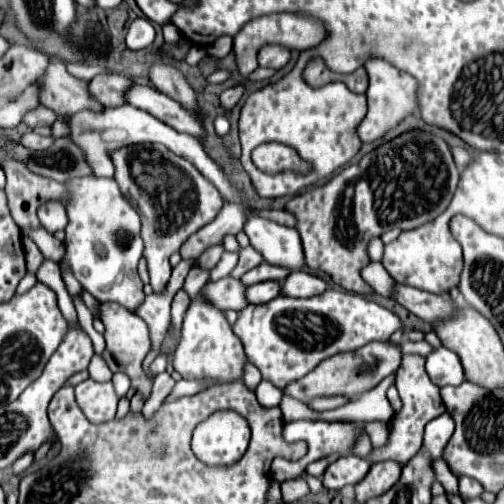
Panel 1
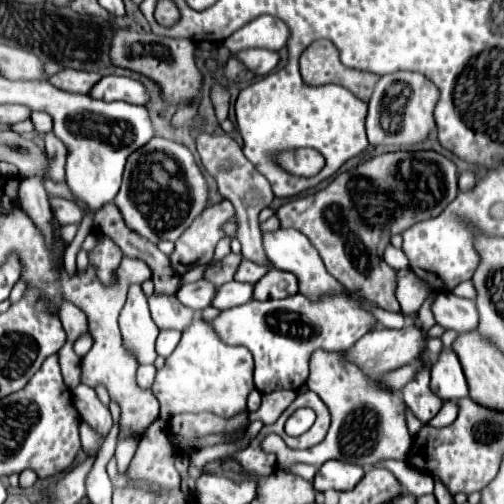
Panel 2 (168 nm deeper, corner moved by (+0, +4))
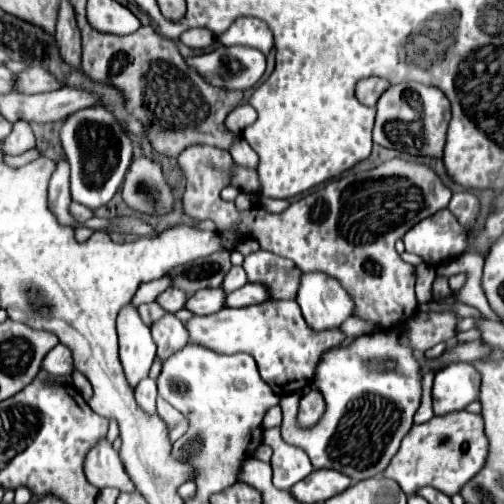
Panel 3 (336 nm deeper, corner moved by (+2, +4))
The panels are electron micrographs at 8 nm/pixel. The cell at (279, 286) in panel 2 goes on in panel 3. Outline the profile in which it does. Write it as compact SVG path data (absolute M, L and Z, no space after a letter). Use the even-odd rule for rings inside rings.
M245 284L241 290L235 290L229 294L227 298L227 306L233 306L233 308L243 308L243 306L251 306L251 304L261 304L261 302L267 302L271 300L271 294L269 294L269 286L267 284Z

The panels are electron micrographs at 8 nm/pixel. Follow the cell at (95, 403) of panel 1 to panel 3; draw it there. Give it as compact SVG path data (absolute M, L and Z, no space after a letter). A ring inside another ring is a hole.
M101 438L101 442L97 442L87 452L85 476L97 488L115 486L121 492L135 490L133 482L129 480L129 476L125 474L125 470L121 466L121 460L119 460L113 444L107 438Z

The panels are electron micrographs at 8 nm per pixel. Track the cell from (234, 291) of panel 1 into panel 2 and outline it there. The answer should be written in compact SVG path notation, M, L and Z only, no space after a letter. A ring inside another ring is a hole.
M197 280L197 282L193 282L193 284L181 286L175 296L179 298L179 302L183 302L183 306L187 306L187 308L199 312L199 310L211 306L211 300L213 300L213 296L215 296L215 290L217 290L217 288L215 288L211 282L207 282L207 280Z

